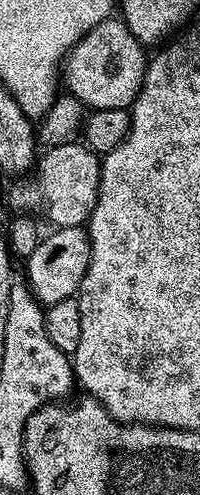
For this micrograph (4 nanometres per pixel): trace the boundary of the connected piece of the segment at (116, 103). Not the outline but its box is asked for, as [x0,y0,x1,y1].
[63,17,147,110]

